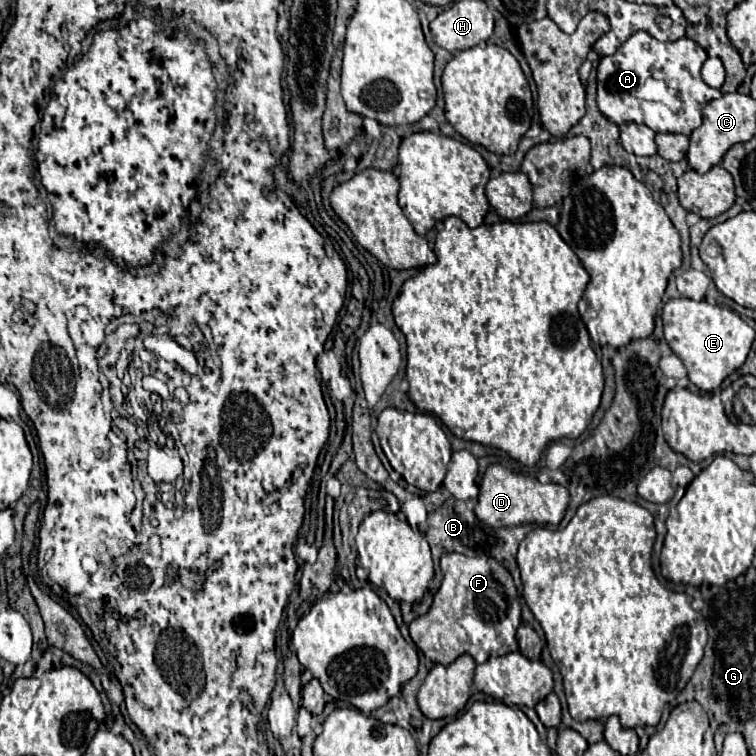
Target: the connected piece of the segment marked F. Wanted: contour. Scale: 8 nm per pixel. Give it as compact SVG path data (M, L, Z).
M461 553L441 555L443 583L433 597L431 609L413 619L409 625L411 639L433 663L449 665L459 655L469 653L475 663L483 663L493 651L507 655L517 651L517 617L521 615L521 603L517 609L517 589L511 573L489 555L467 557Z

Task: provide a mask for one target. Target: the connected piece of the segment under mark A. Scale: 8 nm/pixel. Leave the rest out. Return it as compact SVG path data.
M637 31L615 51L615 55L599 61L599 111L615 125L643 123L655 133L691 135L691 131L701 125L701 109L723 95L701 79L701 65L705 59L707 53L703 47L687 37L661 43L647 31Z

